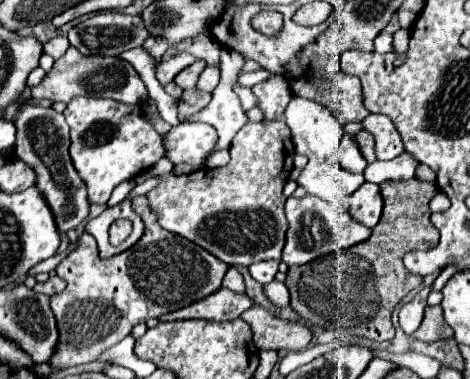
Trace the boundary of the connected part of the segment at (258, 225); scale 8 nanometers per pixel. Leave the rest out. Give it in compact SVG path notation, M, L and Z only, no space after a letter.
M280 118L274 122L258 122L258 124L244 124L230 146L230 164L224 168L206 168L196 170L182 176L170 176L166 178L158 188L150 190L146 196L150 200L150 206L154 212L158 212L162 228L176 232L198 246L206 248L216 258L224 260L226 264L242 264L250 266L254 262L262 260L278 260L282 254L282 248L286 244L286 230L288 220L284 214L284 202L286 196L282 194L282 188L294 168L292 162L292 138L288 124Z

